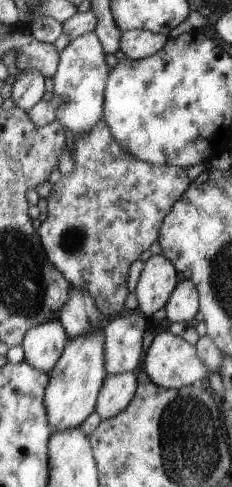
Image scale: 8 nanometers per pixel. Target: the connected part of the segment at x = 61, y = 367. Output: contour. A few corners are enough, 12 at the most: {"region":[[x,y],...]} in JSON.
{"region":[[100,328],[69,338],[49,372],[53,432],[80,427],[108,375]]}

